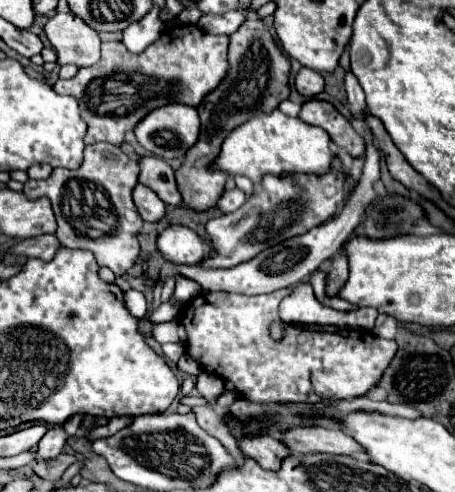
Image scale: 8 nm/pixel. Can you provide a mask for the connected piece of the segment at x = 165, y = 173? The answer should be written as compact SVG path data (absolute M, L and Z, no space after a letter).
M141 157L139 167L141 167L139 181L143 185L151 187L165 203L181 205L181 193L177 189L175 171L171 169L171 165L167 165L165 159L159 159L159 157Z

